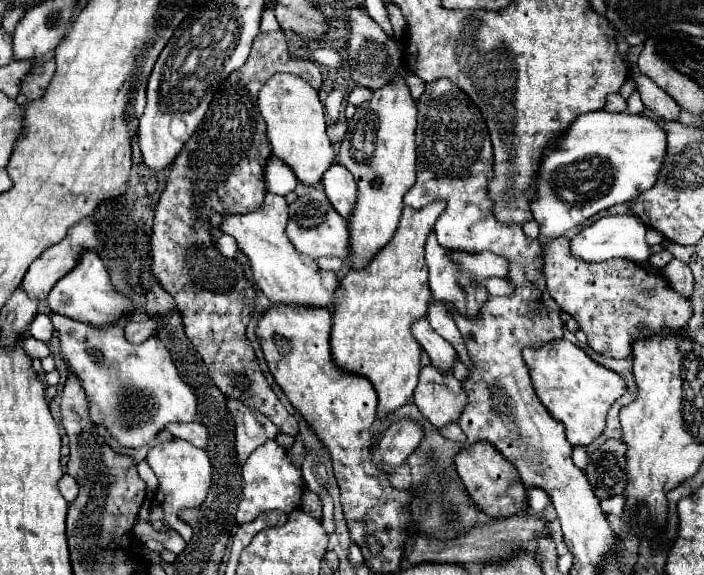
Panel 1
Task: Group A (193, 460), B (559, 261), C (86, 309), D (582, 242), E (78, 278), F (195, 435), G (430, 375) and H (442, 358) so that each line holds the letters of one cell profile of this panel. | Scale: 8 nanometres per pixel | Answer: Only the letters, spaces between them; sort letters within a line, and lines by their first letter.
A
B
C E
D
F
G
H

